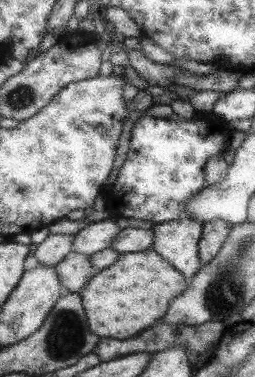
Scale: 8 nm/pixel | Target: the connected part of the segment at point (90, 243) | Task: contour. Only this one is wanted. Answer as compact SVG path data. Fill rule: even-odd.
M109 218L82 225L73 237L71 252L89 256L107 248L120 231L115 220Z

